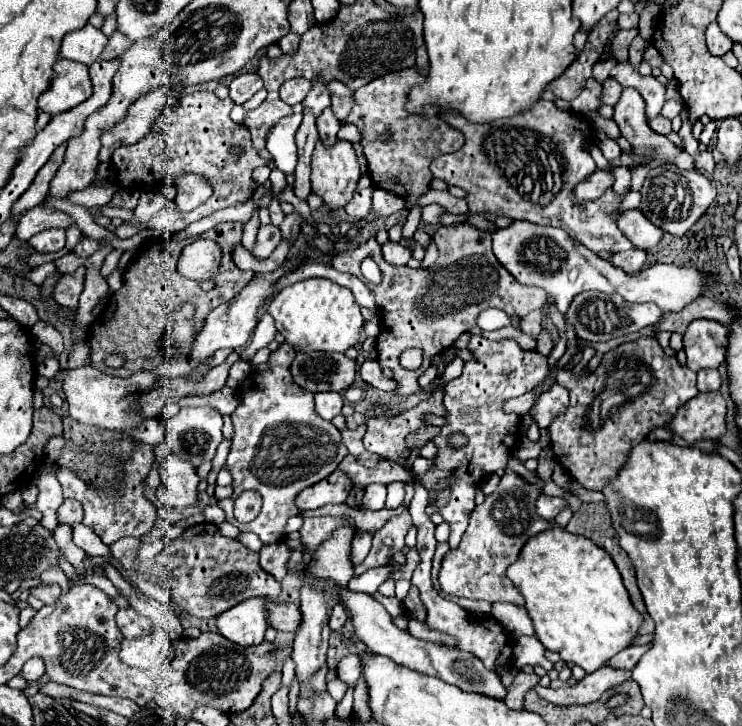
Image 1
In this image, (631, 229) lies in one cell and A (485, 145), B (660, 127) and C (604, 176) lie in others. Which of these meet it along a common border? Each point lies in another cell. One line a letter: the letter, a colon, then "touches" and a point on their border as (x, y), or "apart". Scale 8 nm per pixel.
A: touches (622, 231)
B: apart
C: apart

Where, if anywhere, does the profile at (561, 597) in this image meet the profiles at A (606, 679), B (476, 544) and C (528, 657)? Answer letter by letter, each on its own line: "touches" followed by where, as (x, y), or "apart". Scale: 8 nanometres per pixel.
A: touches (596, 669)
B: touches (517, 560)
C: touches (541, 642)

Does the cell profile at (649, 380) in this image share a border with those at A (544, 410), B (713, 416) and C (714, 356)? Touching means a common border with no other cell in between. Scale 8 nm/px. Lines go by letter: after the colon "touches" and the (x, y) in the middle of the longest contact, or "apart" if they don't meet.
A: touches (568, 402)
B: touches (681, 405)
C: touches (691, 369)

